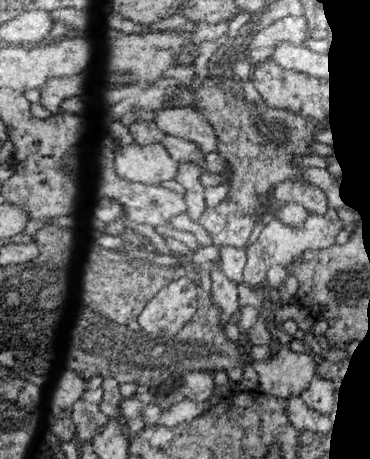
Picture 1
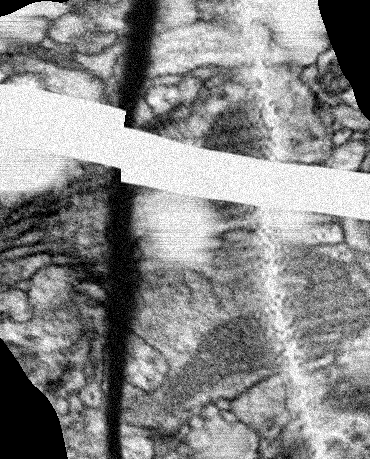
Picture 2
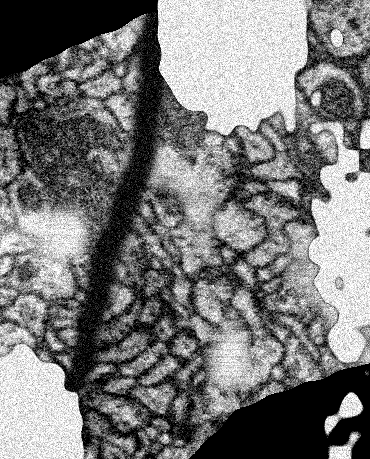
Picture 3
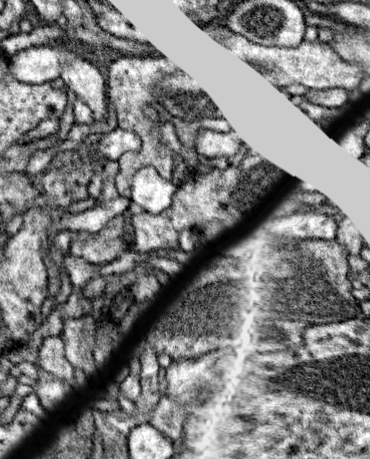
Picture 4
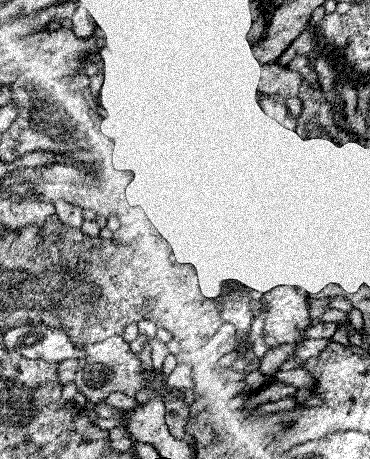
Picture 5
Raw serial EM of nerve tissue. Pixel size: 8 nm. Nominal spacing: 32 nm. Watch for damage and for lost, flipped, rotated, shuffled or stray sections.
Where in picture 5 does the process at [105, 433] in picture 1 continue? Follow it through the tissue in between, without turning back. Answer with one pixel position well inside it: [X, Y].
[147, 425]

